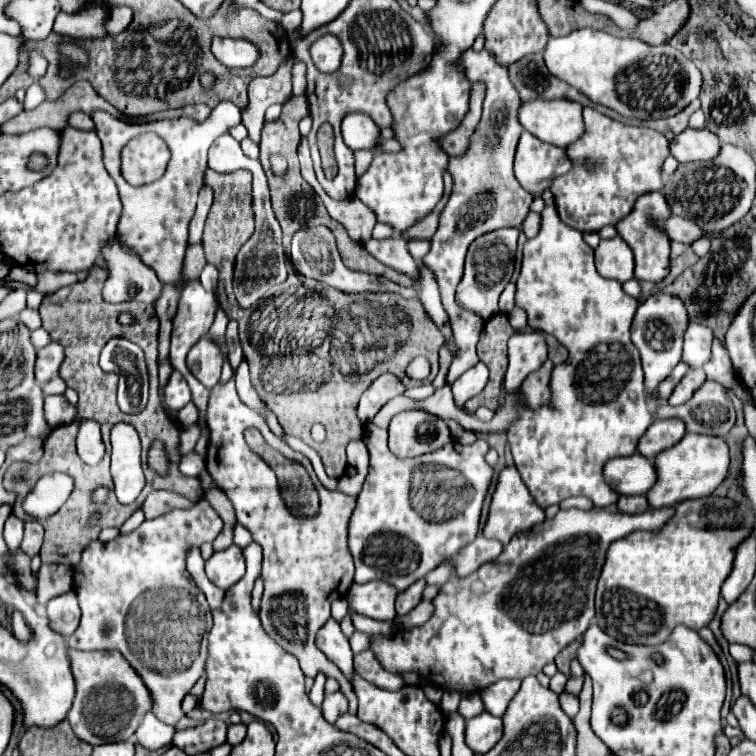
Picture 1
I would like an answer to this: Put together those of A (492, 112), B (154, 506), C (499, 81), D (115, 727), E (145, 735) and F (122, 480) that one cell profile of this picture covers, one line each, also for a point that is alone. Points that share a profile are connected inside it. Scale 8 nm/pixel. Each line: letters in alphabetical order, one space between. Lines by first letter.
A C
B
D
E
F

